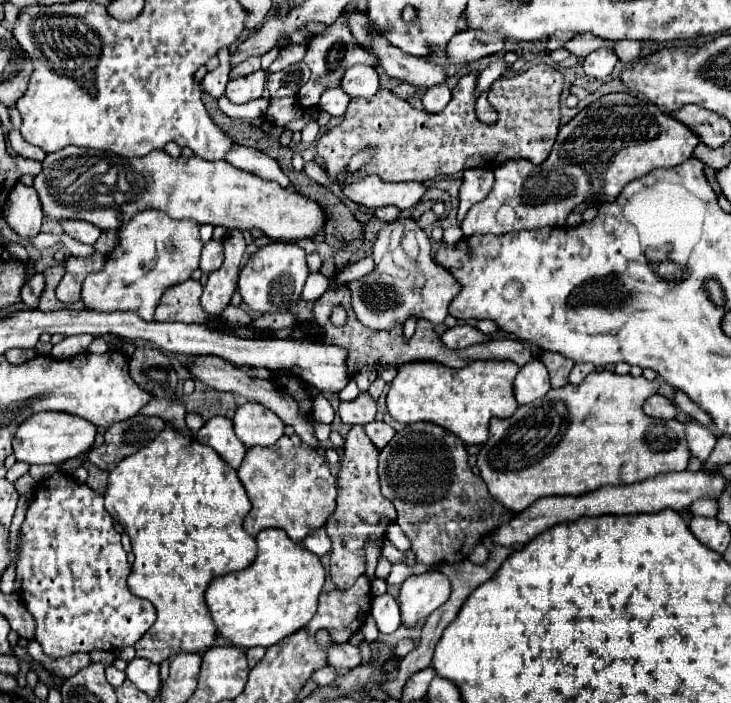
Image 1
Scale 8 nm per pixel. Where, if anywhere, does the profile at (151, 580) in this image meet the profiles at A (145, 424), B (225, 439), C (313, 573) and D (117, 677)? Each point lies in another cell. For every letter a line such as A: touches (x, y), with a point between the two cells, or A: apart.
A: touches (137, 449)
B: touches (215, 452)
C: touches (220, 576)
D: apart

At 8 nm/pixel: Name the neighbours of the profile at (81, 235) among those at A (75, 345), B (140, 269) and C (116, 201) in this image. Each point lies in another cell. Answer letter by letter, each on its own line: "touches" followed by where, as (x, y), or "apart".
A: apart
B: apart
C: touches (82, 221)

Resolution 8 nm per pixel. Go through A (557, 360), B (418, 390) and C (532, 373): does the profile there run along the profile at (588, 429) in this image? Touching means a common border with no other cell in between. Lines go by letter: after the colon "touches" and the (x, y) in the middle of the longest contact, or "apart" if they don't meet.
A: touches (559, 386)
B: touches (497, 418)
C: touches (537, 399)

